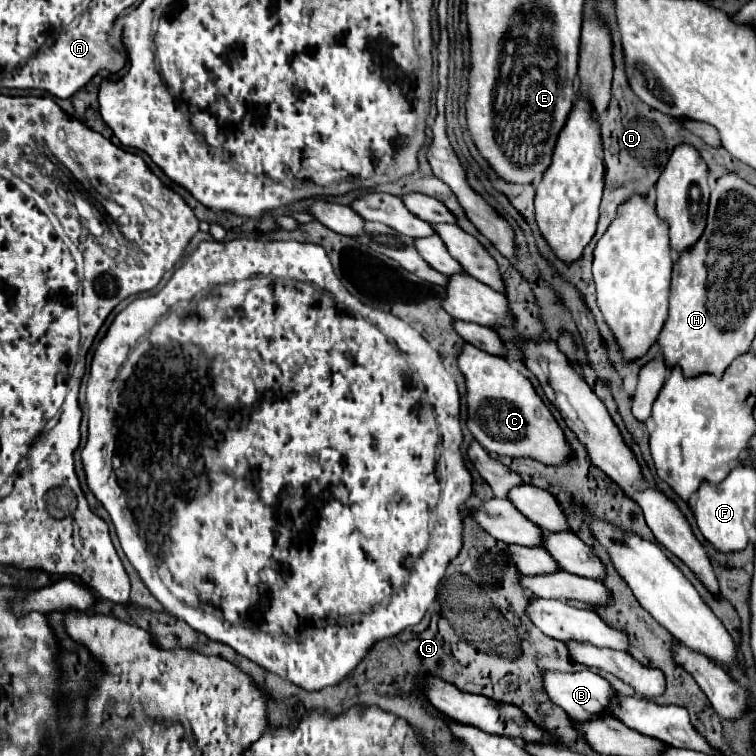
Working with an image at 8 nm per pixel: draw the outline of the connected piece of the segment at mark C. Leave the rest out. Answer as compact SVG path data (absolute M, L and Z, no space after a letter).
M467 343L459 355L459 369L467 379L467 427L471 429L473 437L479 441L483 449L511 459L529 457L543 465L553 465L553 467L571 463L571 443L567 441L561 425L555 421L553 413L539 397L533 383L525 375L521 375L515 367L511 367L507 359L499 355L491 355Z

